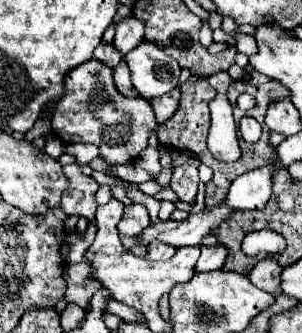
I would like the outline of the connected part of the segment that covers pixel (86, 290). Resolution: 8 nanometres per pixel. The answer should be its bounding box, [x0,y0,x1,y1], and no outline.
[64,259,102,309]

